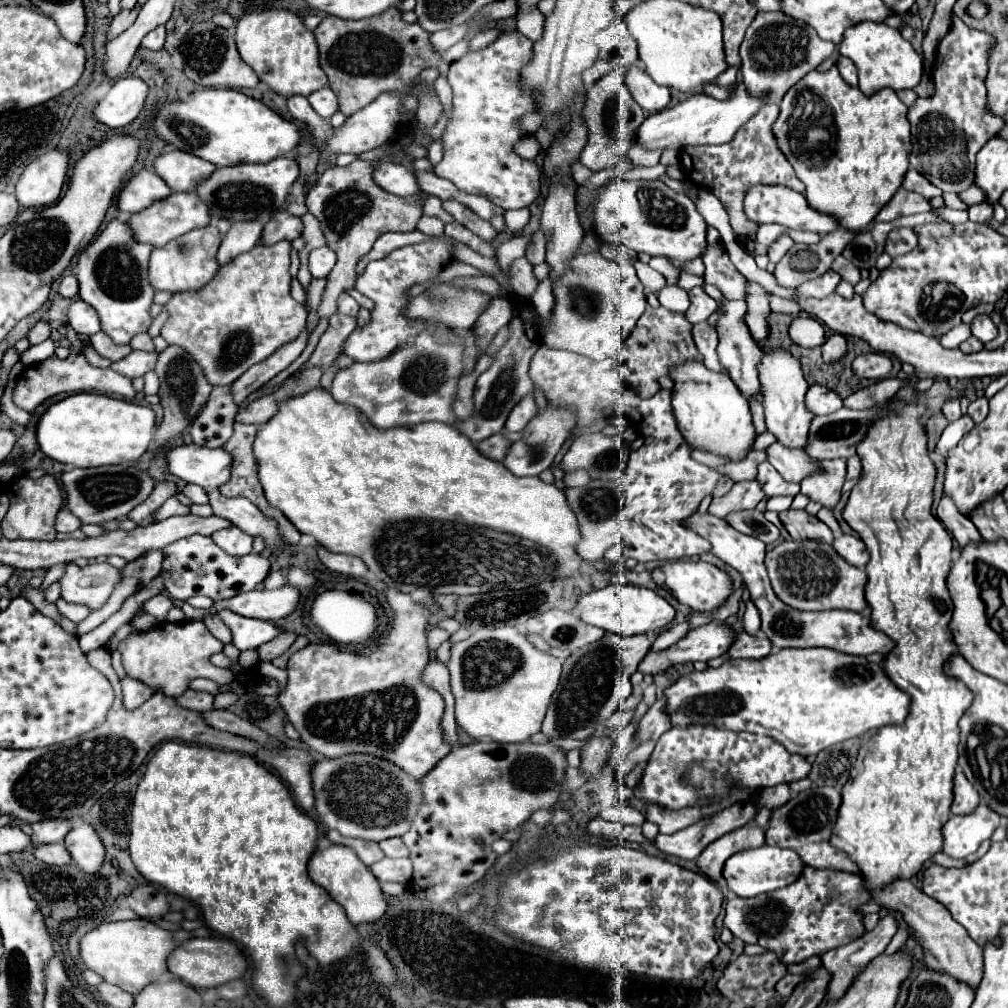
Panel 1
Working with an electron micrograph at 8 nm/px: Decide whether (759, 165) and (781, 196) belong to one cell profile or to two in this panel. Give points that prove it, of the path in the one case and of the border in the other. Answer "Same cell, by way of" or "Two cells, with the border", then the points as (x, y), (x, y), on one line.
Two cells, with the border (759, 224), (750, 221), (743, 210), (743, 200), (746, 191), (752, 185), (785, 185), (790, 187), (790, 189), (794, 189), (794, 191), (803, 192)

